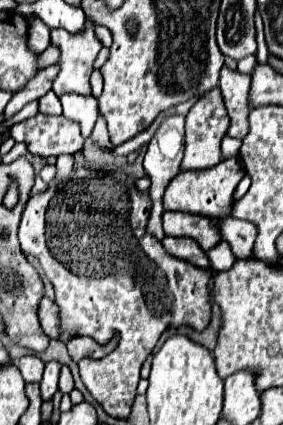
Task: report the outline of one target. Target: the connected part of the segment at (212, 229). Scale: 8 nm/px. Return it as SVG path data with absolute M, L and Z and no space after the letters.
M165 211L163 229L165 229L165 235L171 235L171 237L195 239L205 251L213 249L221 241L219 219L215 217L209 219L193 213L183 213L183 211Z

